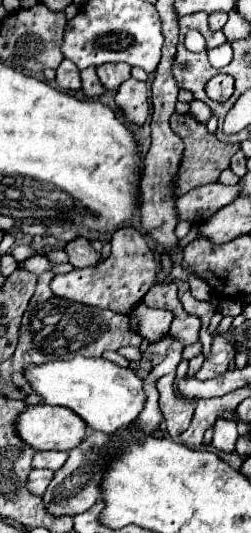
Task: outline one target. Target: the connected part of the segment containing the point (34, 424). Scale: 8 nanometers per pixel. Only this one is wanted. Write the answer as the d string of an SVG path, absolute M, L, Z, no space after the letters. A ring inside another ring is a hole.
M40 403L28 407L28 411L18 417L16 431L20 431L18 435L36 451L72 451L84 441L88 427L84 427L84 421L66 407Z

